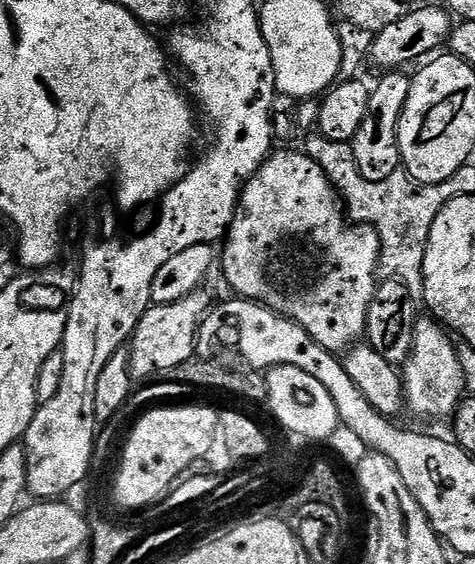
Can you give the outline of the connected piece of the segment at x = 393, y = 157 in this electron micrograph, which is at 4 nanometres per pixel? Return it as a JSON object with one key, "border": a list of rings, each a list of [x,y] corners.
{"border":[[[384,73],[377,83],[372,87],[370,105],[366,109],[366,118],[363,119],[358,133],[351,141],[352,156],[356,162],[356,167],[366,177],[366,181],[386,181],[388,177],[394,177],[396,170],[402,167],[400,162],[400,146],[398,145],[398,125],[402,117],[402,109],[406,109],[406,97],[410,97],[411,78],[404,73]]]}

